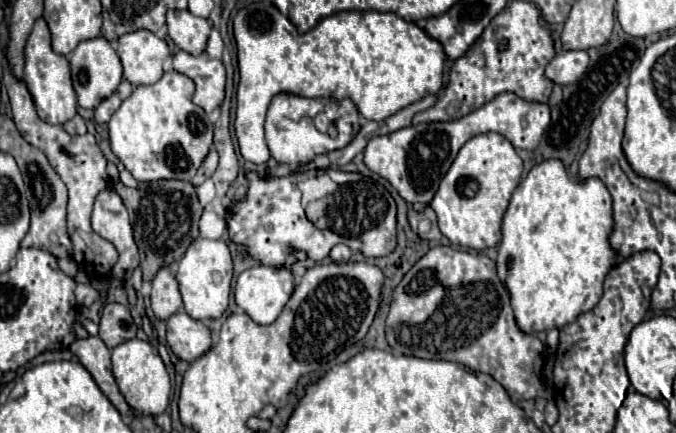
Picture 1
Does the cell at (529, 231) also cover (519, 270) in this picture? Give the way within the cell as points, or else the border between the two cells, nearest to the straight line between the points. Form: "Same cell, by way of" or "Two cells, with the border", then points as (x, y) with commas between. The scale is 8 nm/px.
Same cell, by way of (523, 271)

